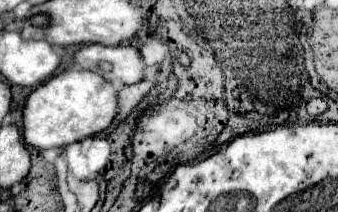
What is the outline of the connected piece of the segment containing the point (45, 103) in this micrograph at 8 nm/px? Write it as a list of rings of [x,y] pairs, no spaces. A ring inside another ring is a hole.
[[[64,70],[62,74],[52,76],[32,90],[26,100],[22,114],[24,142],[34,148],[56,148],[106,130],[116,116],[116,94],[118,92],[100,74],[88,70]]]

